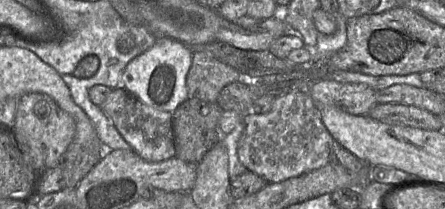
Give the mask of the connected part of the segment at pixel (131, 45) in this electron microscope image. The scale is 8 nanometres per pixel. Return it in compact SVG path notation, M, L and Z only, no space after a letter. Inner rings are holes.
M94 16L61 43L30 45L17 42L19 47L34 52L42 61L52 66L63 78L68 86L74 102L81 107L90 118L97 134L107 151L132 150L129 143L122 137L115 127L112 119L104 113L100 106L95 105L89 98L88 91L94 85L105 85L111 89L121 85L121 75L126 65L136 56L150 49L156 42L157 37L146 27L133 25L122 17L110 19L108 16ZM88 55L95 55L99 59L99 67L96 73L90 78L77 78L71 71L74 71L78 63Z

